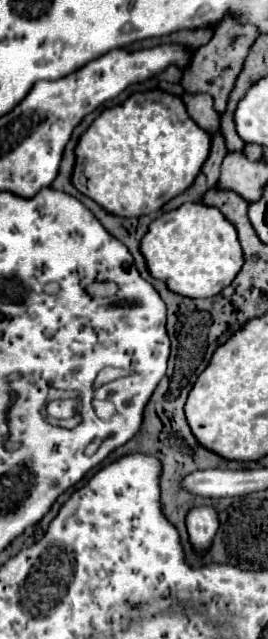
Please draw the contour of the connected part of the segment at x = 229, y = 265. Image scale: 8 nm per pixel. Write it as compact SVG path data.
M202 203L180 205L178 209L160 215L150 223L140 249L150 275L164 281L170 291L190 299L218 295L232 283L244 263L234 225L230 225L216 207L206 207Z

